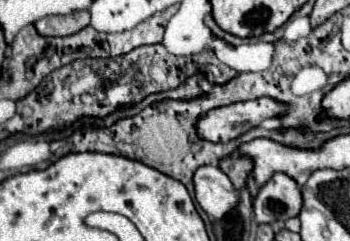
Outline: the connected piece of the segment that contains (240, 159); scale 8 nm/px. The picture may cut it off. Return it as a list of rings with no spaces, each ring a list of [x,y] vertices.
[[[229,155],[221,159],[219,167],[229,175],[233,185],[241,191],[247,187],[247,179],[253,173],[253,159],[243,157],[243,155]]]

